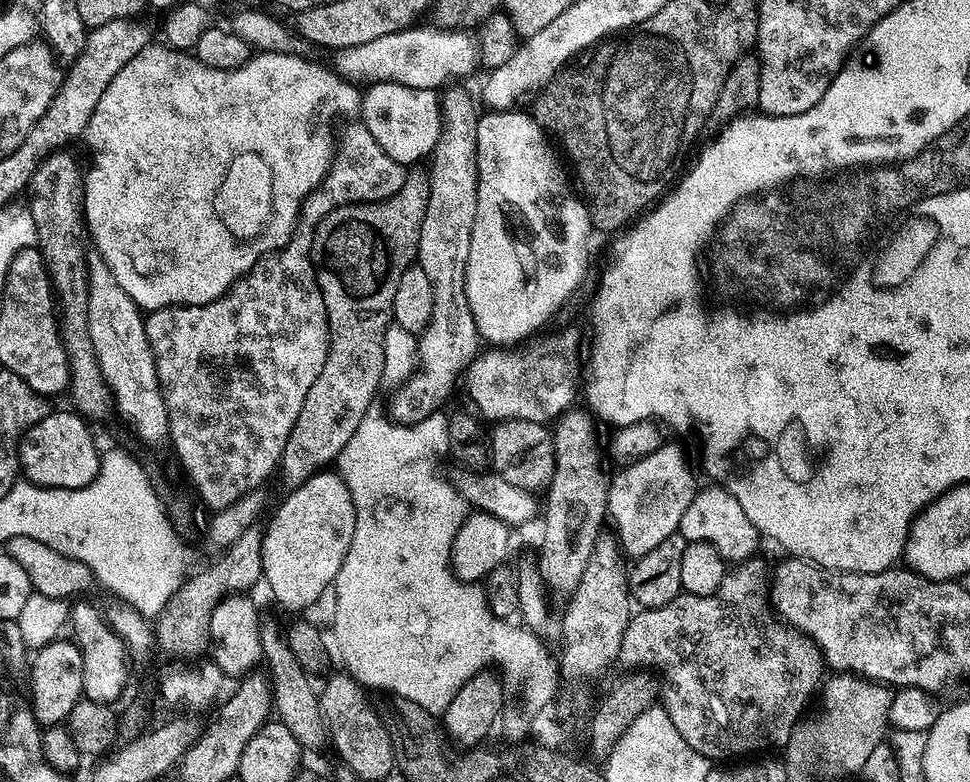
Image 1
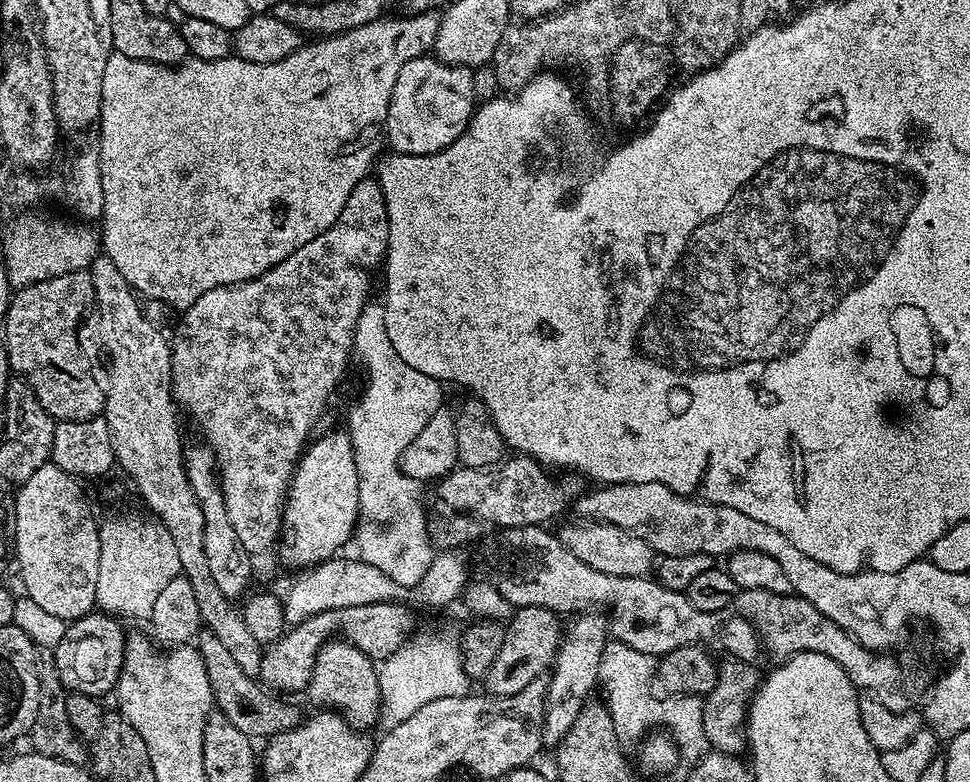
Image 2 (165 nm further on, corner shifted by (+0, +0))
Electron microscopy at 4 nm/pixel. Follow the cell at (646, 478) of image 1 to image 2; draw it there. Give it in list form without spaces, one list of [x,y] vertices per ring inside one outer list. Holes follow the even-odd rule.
[[[580,614],[575,617],[576,620],[572,624],[572,629],[567,629],[566,635],[563,637],[562,643],[556,650],[556,658],[554,665],[551,667],[550,675],[547,677],[548,693],[545,696],[544,706],[544,739],[543,743],[548,746],[559,744],[560,739],[566,734],[566,730],[570,730],[570,726],[574,724],[574,718],[578,716],[581,709],[586,703],[586,697],[594,687],[598,684],[599,662],[603,654],[604,645],[609,643],[609,625],[606,623],[605,617],[594,616],[598,614]]]

